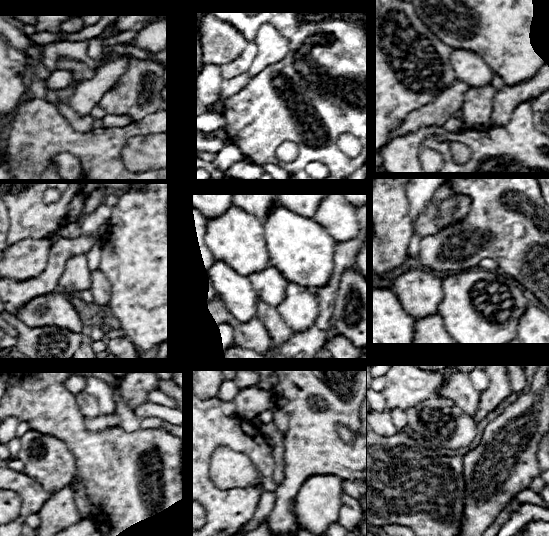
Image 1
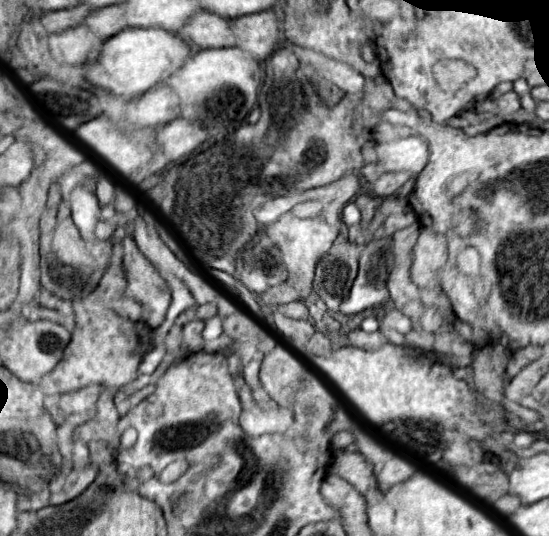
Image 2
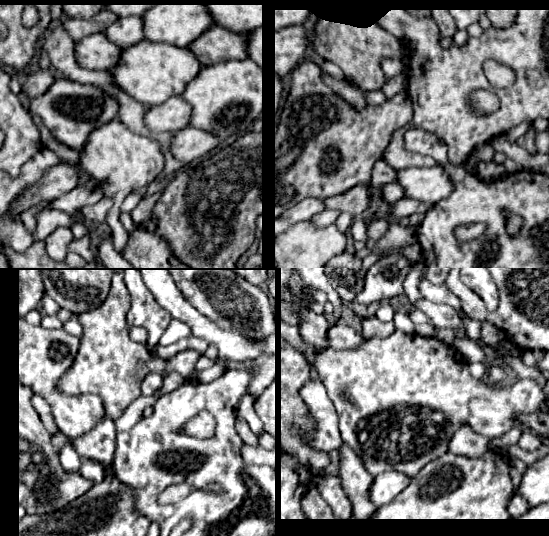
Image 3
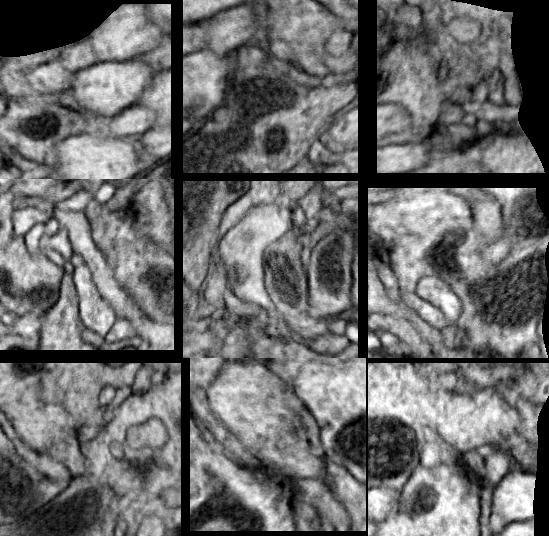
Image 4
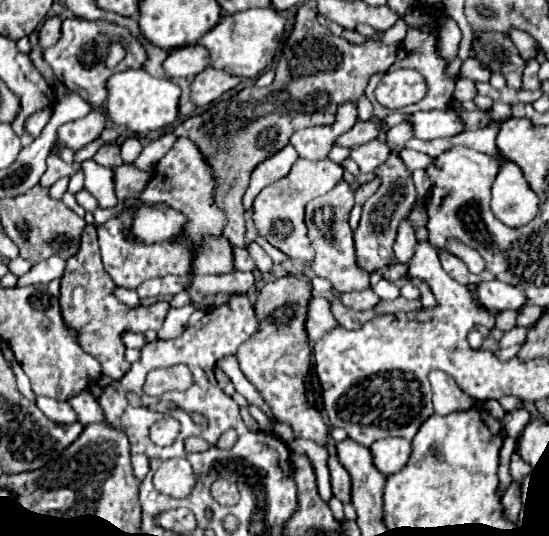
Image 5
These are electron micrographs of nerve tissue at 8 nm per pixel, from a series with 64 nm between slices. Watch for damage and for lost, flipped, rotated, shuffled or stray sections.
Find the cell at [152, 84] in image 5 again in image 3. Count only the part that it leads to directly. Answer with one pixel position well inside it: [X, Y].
[115, 156]

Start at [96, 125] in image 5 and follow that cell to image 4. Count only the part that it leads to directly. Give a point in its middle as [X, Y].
[32, 184]

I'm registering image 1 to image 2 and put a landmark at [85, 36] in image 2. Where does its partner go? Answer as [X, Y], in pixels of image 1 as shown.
[282, 292]

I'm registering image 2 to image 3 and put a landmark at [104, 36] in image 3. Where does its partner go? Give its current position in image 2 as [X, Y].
[91, 25]

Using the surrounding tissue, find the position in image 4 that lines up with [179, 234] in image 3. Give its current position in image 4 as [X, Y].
[158, 218]

